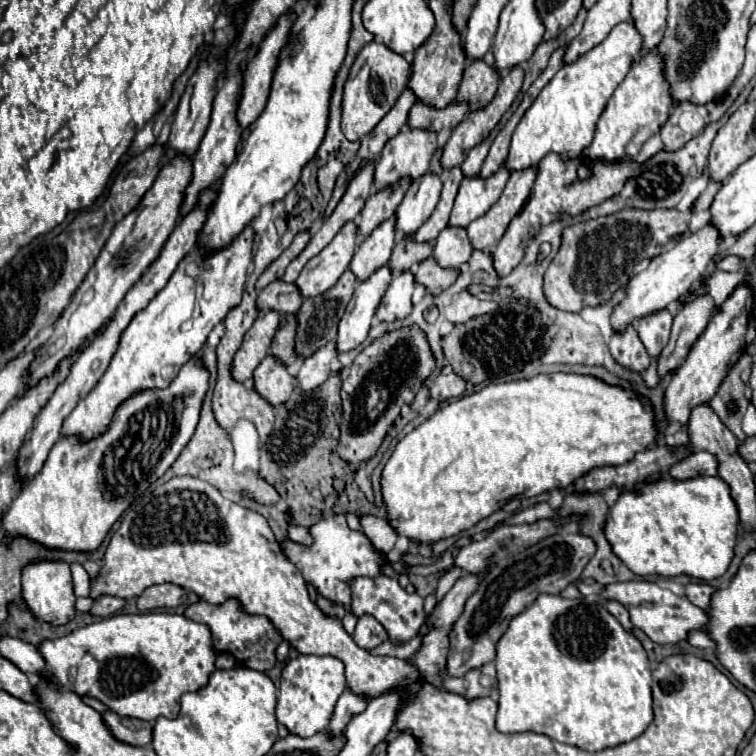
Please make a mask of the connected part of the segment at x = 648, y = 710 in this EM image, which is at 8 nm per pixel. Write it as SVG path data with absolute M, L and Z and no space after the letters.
M551 594L537 596L537 600L531 606L527 606L521 614L511 618L507 632L499 638L495 666L497 666L497 680L499 680L499 712L497 712L497 730L499 732L507 732L507 734L511 734L511 732L537 732L537 734L545 734L553 740L579 746L583 750L603 750L603 748L611 748L611 746L617 746L617 744L623 744L623 742L637 738L653 722L651 670L649 670L647 652L643 650L641 642L631 632L627 632L601 604L587 602L583 598L581 600L567 600L563 596L551 596Z

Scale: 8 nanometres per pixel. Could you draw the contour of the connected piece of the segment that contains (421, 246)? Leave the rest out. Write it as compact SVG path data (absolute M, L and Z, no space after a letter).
M401 236L393 248L389 266L393 272L411 270L413 264L429 258L433 254L433 242L415 242L413 236Z

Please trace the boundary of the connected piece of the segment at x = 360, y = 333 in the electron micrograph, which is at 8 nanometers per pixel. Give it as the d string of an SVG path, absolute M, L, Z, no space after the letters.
M385 264L377 268L367 280L359 282L355 294L339 322L337 330L337 348L339 352L347 352L357 348L371 328L371 320L377 312L377 306L391 282L391 268Z

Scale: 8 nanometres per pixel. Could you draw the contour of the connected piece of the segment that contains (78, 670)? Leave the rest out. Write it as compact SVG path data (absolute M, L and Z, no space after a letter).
M145 612L145 614L117 614L101 622L77 628L67 636L55 640L43 640L37 646L51 676L67 690L79 696L91 696L101 700L109 710L119 716L131 716L139 720L155 720L159 716L177 718L181 708L181 696L203 688L215 670L215 650L211 646L211 632L205 624L193 622L183 614Z

